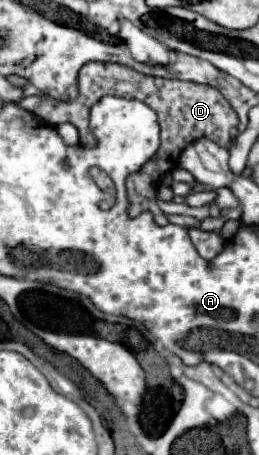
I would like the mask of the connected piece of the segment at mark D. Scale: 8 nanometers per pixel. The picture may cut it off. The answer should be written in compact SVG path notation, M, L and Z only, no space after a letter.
M88 62L82 66L80 76L78 76L78 98L60 102L50 96L28 96L22 98L18 104L24 110L30 110L36 118L50 126L58 126L62 122L70 122L78 128L80 132L80 142L84 146L96 146L96 138L88 130L88 116L90 108L104 96L122 96L122 98L134 98L144 104L148 104L156 114L158 122L162 128L162 144L152 160L148 160L136 174L128 176L126 186L128 186L128 198L130 198L130 208L128 214L130 218L150 210L154 214L154 222L158 226L166 226L168 218L166 214L158 208L156 204L156 188L166 172L172 172L178 166L178 158L186 146L196 142L198 138L208 138L220 146L230 146L232 142L232 132L238 126L238 116L234 108L228 104L228 100L220 94L220 90L206 86L206 84L196 84L196 82L184 82L176 78L154 78L154 76L144 76L128 66L114 64L114 62Z

